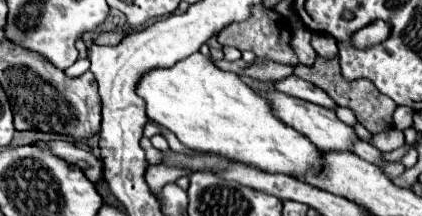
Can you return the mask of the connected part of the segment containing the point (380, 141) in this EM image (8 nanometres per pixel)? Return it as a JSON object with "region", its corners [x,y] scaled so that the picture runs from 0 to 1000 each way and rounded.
{"region":[[[922,597],[922,606],[912,606],[912,616],[879,625],[874,662],[884,662],[884,681],[893,681],[893,690],[903,690],[903,699],[912,708],[912,699],[931,699],[931,690],[955,681],[960,634],[955,634],[955,606],[945,606],[945,597]]]}

